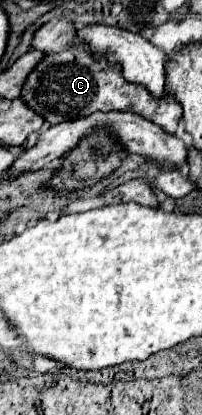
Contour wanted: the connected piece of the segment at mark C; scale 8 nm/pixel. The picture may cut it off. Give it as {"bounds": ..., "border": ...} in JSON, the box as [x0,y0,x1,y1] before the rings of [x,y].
{"bounds":[21,19,181,133],"border":[[[51,19],[43,27],[39,27],[33,39],[33,49],[39,49],[49,55],[45,55],[45,59],[27,77],[21,91],[21,99],[33,111],[45,115],[45,121],[49,125],[71,121],[79,115],[85,117],[95,111],[131,111],[157,123],[165,131],[175,133],[177,123],[181,119],[181,105],[175,101],[175,97],[163,93],[163,97],[155,99],[143,85],[125,81],[121,75],[121,67],[111,65],[105,55],[93,53],[91,47],[77,37],[75,25],[69,19]]]}

